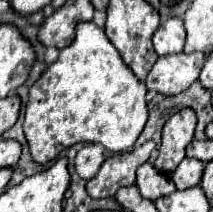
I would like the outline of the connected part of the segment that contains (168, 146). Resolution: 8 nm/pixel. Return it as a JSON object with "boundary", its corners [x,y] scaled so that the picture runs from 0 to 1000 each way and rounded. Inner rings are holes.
{"boundary":[[[845,519],[826,528],[779,585],[761,623],[761,689],[742,708],[742,745],[723,755],[723,792],[808,821],[826,783],[864,755],[873,736],[873,689],[911,651],[911,604],[920,604],[920,538],[911,519]]]}

